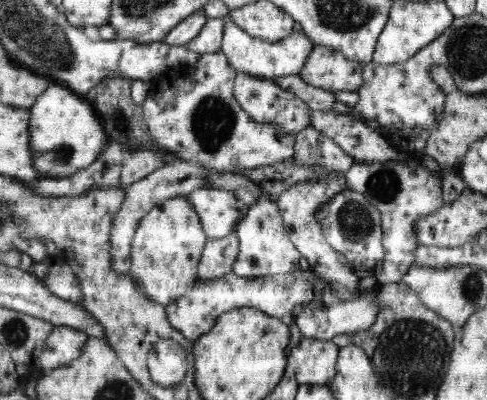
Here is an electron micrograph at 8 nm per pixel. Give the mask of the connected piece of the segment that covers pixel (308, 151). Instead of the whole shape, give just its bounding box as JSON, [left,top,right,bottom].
[292,126,355,172]

